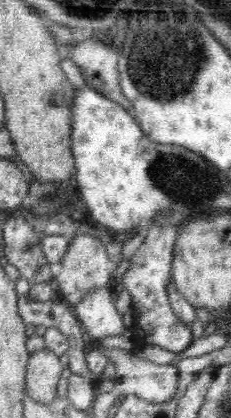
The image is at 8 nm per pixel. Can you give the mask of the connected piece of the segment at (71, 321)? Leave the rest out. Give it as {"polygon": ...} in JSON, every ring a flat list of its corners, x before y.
{"polygon":[[23,294,18,300,18,311,26,326,45,326,56,328,67,338,70,345,69,371,77,372,83,377,91,376,83,351,84,328,73,312,73,308,58,303,54,298,40,303,29,294]]}

